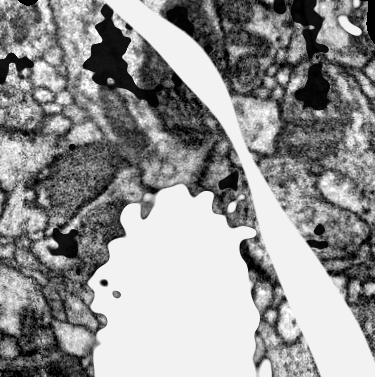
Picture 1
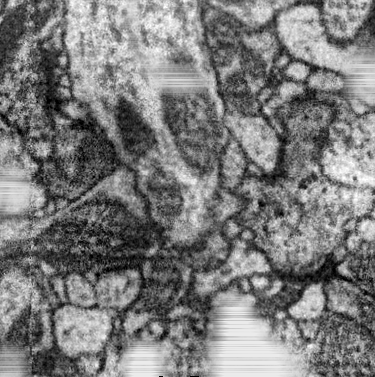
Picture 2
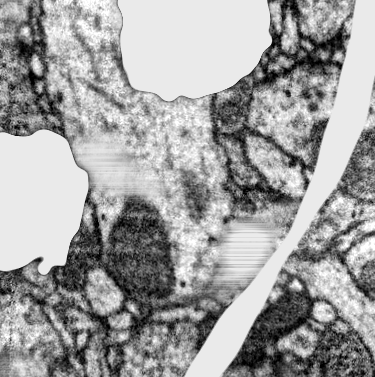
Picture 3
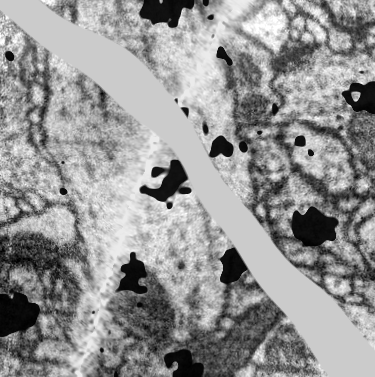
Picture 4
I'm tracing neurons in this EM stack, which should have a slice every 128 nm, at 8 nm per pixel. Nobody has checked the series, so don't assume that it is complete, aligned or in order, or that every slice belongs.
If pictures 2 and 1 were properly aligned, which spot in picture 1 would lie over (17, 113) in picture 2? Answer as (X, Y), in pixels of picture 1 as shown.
(8, 132)

